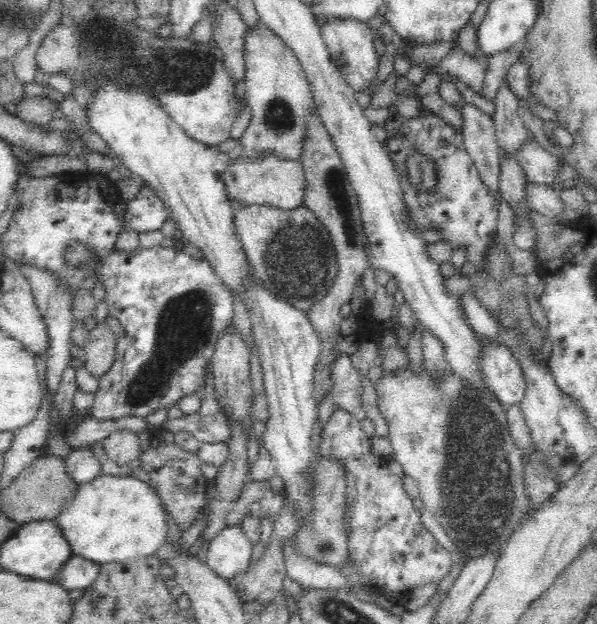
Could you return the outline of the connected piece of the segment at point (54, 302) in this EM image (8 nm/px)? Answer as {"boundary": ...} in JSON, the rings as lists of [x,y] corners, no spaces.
{"boundary":[[[18,262],[17,268],[28,278],[32,286],[32,292],[36,298],[36,304],[39,305],[40,312],[45,318],[45,323],[50,330],[50,337],[52,338],[52,351],[50,354],[50,361],[48,361],[46,373],[46,389],[49,393],[54,393],[60,381],[60,374],[63,372],[64,365],[72,357],[71,337],[70,332],[72,326],[72,314],[70,314],[69,303],[71,302],[71,295],[67,292],[61,292],[62,287],[53,280],[46,272],[34,267],[32,264]]]}

